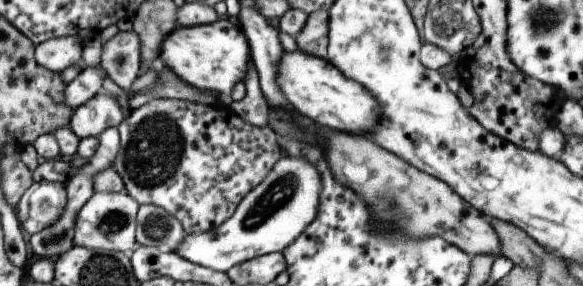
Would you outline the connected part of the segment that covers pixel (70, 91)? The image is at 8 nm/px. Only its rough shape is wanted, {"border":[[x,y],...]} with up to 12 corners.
{"border":[[83,66],[63,89],[75,109],[99,91],[106,74]]}

